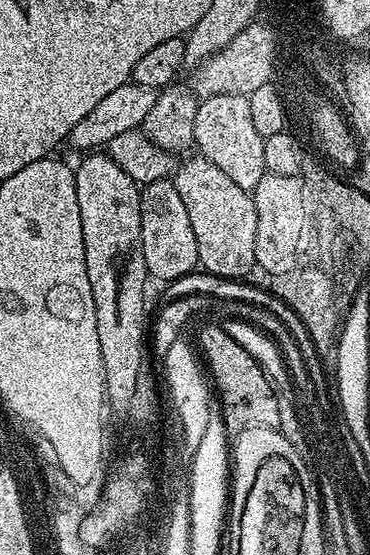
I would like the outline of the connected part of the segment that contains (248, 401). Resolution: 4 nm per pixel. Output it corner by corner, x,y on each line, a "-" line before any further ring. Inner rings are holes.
203,327
199,331
199,347
207,358
210,382
214,394
219,394
218,410
228,432
238,433
245,429
280,426
281,404
267,380
267,371
223,327

